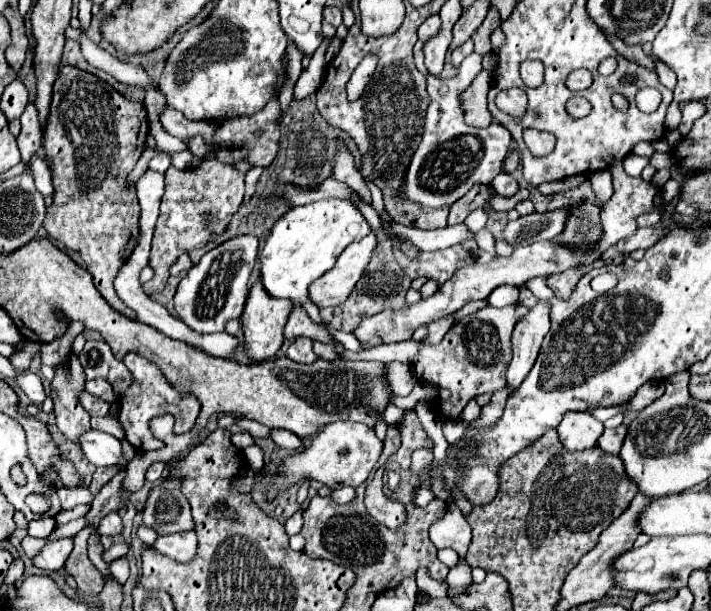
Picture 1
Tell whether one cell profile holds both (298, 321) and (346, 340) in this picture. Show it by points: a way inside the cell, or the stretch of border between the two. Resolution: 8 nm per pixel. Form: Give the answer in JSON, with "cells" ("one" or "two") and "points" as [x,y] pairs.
{"cells":"two","points":[[328,326],[327,332],[329,333],[329,338],[341,344],[341,346],[343,346],[344,349]]}

